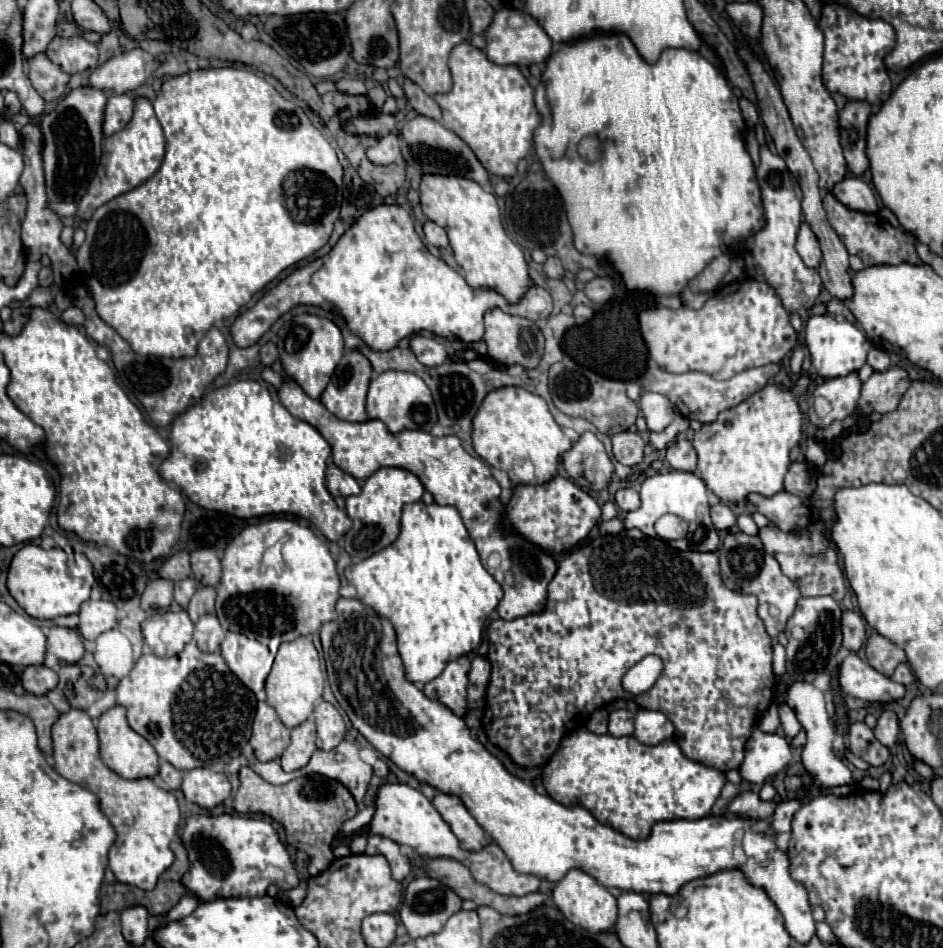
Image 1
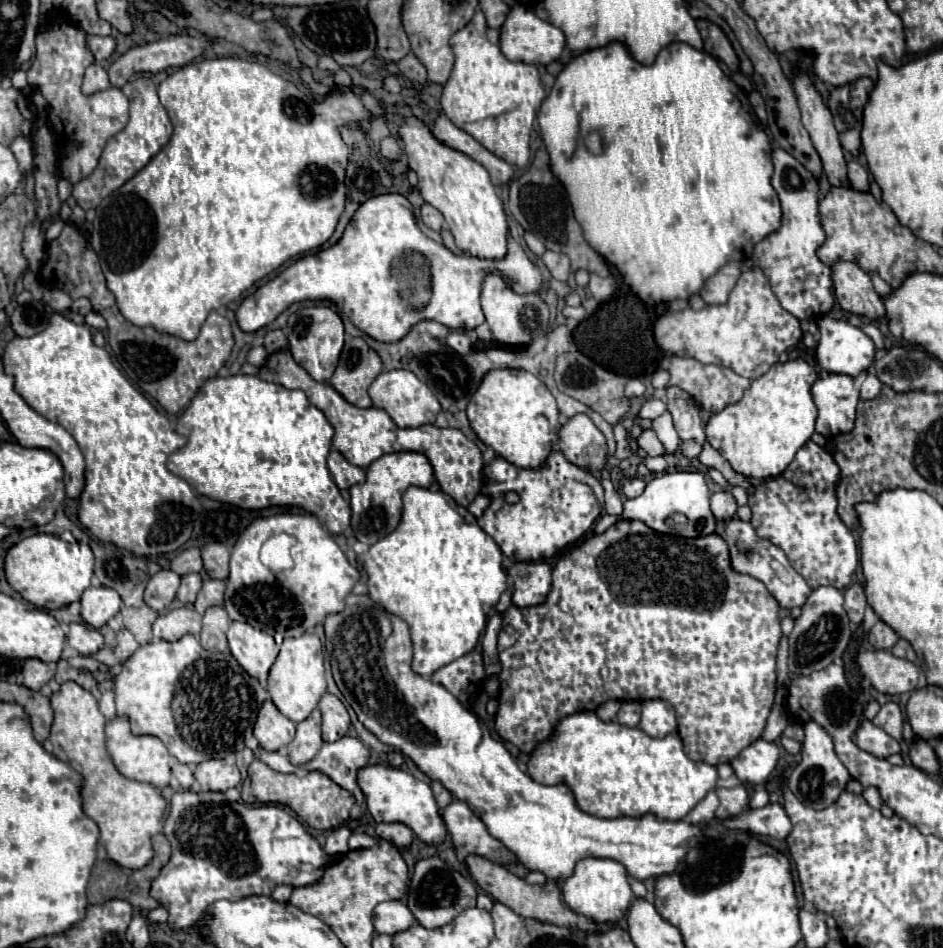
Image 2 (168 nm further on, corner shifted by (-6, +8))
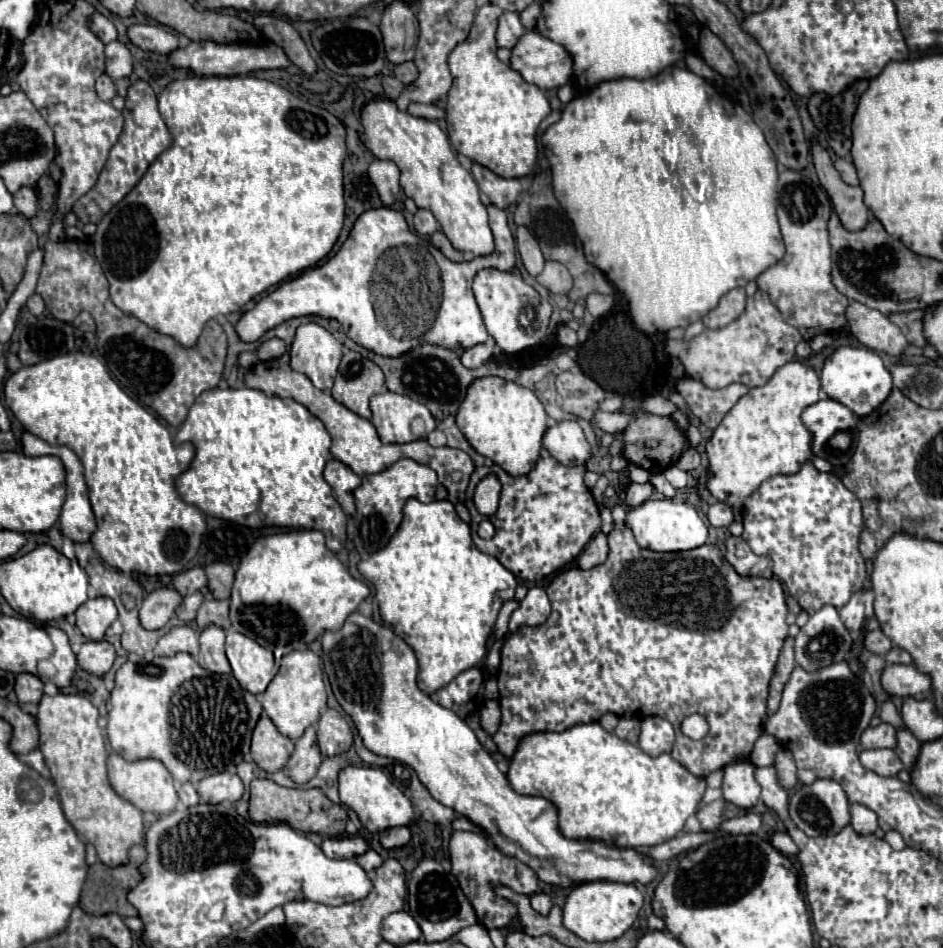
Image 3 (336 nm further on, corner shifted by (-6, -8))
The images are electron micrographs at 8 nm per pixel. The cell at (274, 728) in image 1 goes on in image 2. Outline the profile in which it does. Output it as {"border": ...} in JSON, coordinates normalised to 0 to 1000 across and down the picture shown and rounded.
{"border":[[[281,738],[270,762],[270,778],[275,781],[275,787],[292,793],[304,787],[311,781],[311,776],[313,764],[304,755],[300,755],[287,738]]]}

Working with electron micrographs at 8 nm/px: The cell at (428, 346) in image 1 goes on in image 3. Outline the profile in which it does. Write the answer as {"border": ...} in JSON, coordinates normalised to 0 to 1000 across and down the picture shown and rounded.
{"border":[[[506,363],[489,373],[489,382],[493,388],[508,388],[523,376],[523,367],[519,363]]]}

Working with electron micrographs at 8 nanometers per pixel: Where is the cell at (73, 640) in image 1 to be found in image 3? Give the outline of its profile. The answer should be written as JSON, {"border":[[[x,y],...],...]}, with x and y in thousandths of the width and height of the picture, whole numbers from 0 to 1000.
{"border":[[[103,675],[103,677],[90,677],[82,690],[84,703],[101,713],[109,713],[118,707],[124,690],[120,679],[113,675]]]}

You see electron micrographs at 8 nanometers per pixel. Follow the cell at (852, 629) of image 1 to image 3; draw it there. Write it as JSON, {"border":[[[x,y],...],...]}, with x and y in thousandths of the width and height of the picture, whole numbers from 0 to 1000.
{"border":[[[907,624],[902,629],[902,633],[890,641],[890,650],[894,654],[894,658],[902,665],[902,667],[911,667],[915,656],[917,656],[917,643],[915,643],[915,635],[913,635],[913,624]]]}

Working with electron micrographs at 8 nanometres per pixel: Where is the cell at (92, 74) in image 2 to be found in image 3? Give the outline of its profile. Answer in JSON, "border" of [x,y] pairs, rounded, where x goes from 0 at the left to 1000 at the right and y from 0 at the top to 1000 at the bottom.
{"border":[[[111,78],[103,82],[101,95],[103,95],[105,103],[107,103],[107,105],[111,105],[111,108],[118,108],[118,105],[120,105],[120,101],[122,101],[122,89],[120,89],[120,84],[118,84],[116,80],[111,80]]]}

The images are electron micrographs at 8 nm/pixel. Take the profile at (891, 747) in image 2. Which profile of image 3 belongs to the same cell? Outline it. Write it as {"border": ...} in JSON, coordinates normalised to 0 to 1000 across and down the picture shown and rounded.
{"border":[[[938,789],[938,791],[915,791],[911,795],[911,800],[919,812],[924,812],[932,819],[951,819],[951,814],[958,812],[953,797],[949,795],[949,791],[943,791],[943,789]]]}

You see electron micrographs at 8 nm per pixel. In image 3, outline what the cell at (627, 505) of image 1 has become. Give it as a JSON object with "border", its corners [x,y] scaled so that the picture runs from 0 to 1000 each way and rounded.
{"border":[[[686,508],[686,511],[669,511],[667,517],[665,517],[663,532],[665,532],[667,536],[673,536],[673,534],[682,532],[684,527],[688,527],[690,521],[692,521],[692,517],[695,517],[695,515],[692,515],[690,508]]]}

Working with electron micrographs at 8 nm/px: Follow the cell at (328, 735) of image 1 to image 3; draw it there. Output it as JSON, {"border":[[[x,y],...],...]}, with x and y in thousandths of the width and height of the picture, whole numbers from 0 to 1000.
{"border":[[[347,747],[340,753],[336,764],[336,783],[343,797],[357,797],[372,789],[374,772],[357,749]]]}

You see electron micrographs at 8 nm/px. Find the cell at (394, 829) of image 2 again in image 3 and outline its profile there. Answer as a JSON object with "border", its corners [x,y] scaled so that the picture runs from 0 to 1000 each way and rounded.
{"border":[[[421,871],[421,873],[410,873],[404,878],[404,890],[408,895],[423,895],[429,892],[436,884],[434,871]]]}

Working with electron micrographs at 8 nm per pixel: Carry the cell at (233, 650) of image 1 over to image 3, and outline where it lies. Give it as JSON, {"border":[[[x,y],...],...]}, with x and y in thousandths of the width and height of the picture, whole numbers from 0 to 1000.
{"border":[[[241,667],[241,694],[256,726],[268,732],[281,730],[294,711],[290,688],[256,667]]]}

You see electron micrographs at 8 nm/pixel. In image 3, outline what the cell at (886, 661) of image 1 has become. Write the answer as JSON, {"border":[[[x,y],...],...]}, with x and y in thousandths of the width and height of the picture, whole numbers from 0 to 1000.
{"border":[[[924,665],[917,671],[917,684],[926,690],[938,692],[945,686],[945,675],[934,667],[934,665]]]}

